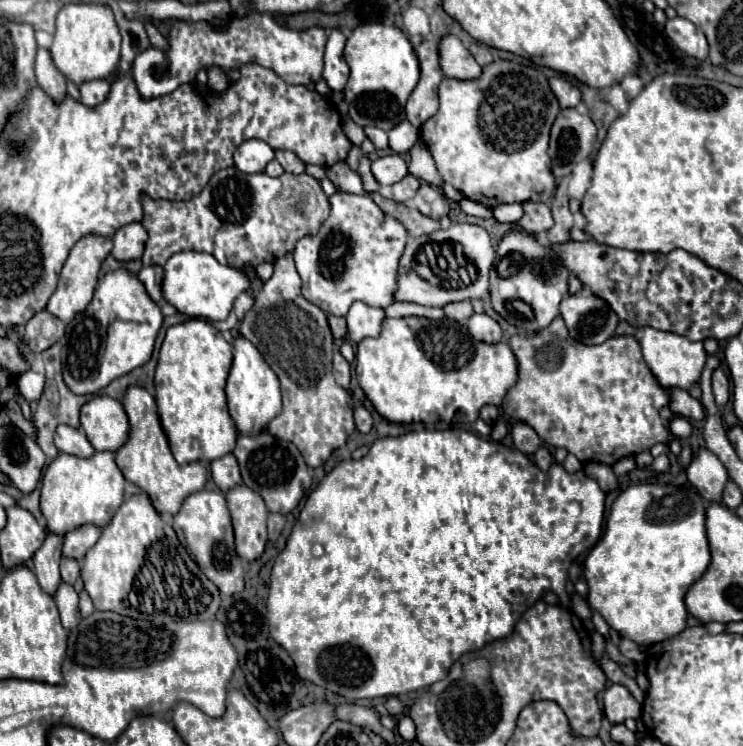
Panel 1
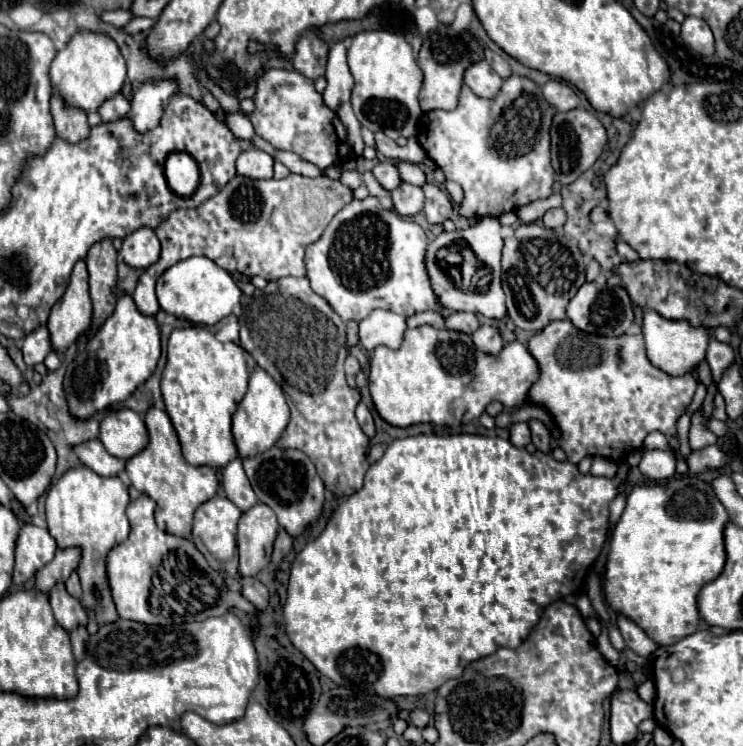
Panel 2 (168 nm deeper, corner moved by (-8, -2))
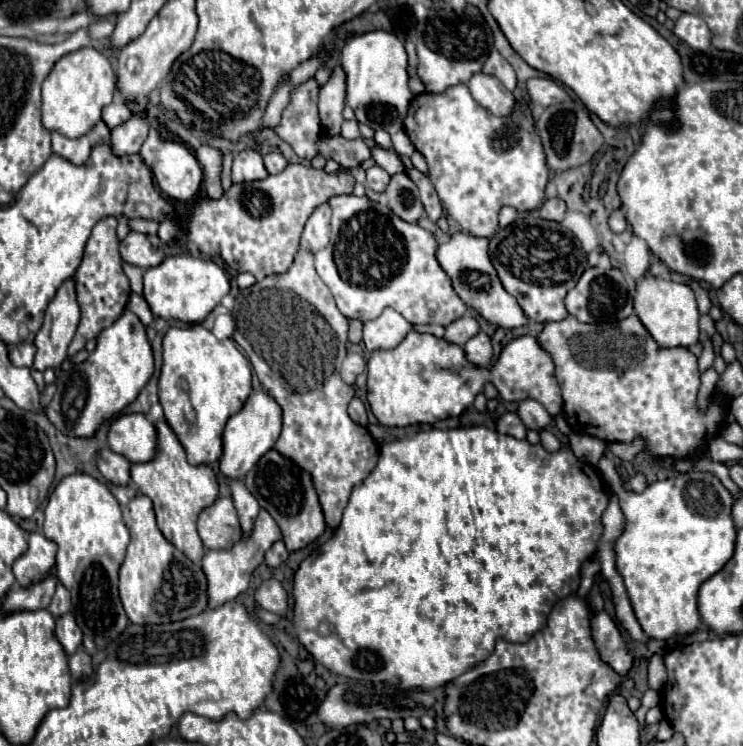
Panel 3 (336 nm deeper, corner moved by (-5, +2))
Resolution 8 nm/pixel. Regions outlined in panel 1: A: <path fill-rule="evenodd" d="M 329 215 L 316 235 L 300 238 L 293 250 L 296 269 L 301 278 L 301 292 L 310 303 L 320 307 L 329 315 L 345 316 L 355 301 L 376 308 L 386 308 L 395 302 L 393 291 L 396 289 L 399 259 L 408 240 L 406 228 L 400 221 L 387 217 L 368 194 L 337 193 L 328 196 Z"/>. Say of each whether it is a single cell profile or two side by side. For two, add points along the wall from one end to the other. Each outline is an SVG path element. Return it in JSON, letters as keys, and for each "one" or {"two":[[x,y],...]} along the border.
{"A":"one"}

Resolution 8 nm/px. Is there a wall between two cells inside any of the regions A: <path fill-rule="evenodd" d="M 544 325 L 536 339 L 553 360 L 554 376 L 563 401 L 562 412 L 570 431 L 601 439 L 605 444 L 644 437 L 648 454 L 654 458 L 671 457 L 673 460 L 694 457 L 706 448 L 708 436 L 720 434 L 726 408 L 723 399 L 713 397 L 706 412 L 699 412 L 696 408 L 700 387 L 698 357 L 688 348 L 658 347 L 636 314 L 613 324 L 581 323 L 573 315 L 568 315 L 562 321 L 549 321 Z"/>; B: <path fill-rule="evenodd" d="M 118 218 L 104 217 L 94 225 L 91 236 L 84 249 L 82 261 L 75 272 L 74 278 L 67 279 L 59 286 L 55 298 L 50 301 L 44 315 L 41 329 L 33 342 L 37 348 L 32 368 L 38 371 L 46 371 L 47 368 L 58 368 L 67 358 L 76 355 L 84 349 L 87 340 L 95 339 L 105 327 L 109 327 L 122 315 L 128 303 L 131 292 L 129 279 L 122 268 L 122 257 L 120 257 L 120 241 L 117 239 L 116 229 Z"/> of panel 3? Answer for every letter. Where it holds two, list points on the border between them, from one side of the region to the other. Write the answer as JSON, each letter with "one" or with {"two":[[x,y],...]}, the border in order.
{"A":"one","B":{"two":[[74,277],[80,318],[68,344],[69,356]]}}

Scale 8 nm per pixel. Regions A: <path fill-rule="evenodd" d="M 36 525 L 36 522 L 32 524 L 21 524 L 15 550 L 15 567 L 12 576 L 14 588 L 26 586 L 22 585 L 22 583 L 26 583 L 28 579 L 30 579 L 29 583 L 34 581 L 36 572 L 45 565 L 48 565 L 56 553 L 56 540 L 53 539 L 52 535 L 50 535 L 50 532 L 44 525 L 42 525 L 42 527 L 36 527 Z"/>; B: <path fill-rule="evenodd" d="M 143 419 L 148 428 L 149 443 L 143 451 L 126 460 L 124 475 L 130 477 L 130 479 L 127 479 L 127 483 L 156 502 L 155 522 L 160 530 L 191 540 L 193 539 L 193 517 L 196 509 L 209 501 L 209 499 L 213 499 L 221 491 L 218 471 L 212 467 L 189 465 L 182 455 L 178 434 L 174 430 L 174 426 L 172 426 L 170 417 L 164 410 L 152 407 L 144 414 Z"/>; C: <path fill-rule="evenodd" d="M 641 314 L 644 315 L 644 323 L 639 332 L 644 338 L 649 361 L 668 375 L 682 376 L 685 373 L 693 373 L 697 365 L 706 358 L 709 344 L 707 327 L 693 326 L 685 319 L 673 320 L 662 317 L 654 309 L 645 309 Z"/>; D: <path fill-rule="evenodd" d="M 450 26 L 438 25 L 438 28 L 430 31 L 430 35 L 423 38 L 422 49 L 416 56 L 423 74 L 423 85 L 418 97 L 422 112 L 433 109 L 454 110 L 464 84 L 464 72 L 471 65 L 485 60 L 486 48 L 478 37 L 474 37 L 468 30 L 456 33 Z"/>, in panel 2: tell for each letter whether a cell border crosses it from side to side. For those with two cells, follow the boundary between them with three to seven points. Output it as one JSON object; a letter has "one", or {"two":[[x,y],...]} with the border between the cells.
{"A":"one","B":"one","C":"one","D":"one"}

